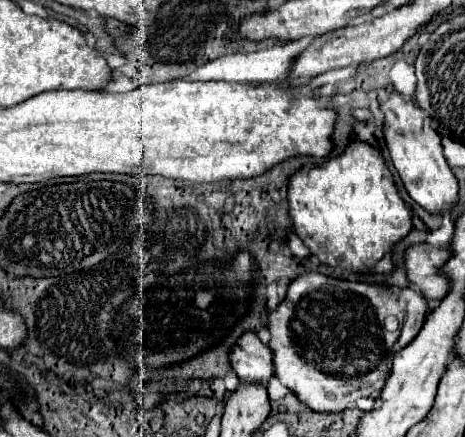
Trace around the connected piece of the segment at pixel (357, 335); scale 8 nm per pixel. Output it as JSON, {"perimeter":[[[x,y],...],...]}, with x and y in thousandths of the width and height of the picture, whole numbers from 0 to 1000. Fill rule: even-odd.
{"perimeter":[[[654,620],[619,648],[611,689],[594,707],[572,707],[568,716],[568,748],[581,757],[576,794],[589,812],[589,858],[667,936],[684,945],[735,945],[744,931],[761,931],[770,913],[822,895],[852,803],[899,767],[916,712],[916,684],[882,657],[856,661],[830,648],[744,643],[680,620]],[[834,725],[856,735],[847,757],[830,753]]]}

